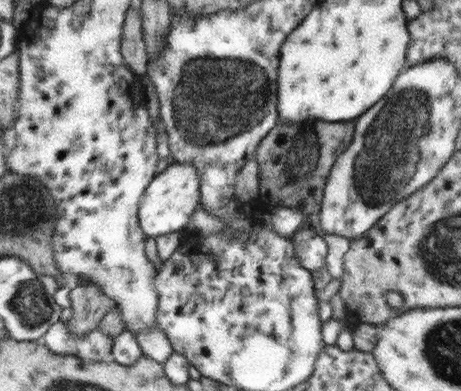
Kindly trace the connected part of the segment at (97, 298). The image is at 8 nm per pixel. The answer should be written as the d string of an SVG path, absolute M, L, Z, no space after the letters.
M90 283L79 284L70 291L69 298L74 313L67 323L69 332L77 336L85 336L99 328L109 311L118 306L116 300L103 293L101 286Z

